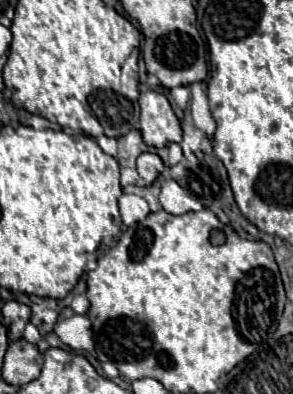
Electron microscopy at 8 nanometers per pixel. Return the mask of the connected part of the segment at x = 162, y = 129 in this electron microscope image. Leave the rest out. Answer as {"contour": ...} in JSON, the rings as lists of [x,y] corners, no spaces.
{"contour":[[[152,90],[140,94],[140,128],[142,128],[144,142],[148,146],[162,148],[171,142],[182,142],[182,126],[180,126],[180,120],[176,118],[168,98],[164,94],[158,94]]]}

